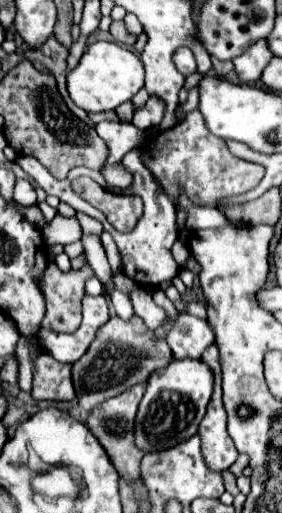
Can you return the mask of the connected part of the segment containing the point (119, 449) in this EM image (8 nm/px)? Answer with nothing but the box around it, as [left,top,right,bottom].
[87,384,145,486]

